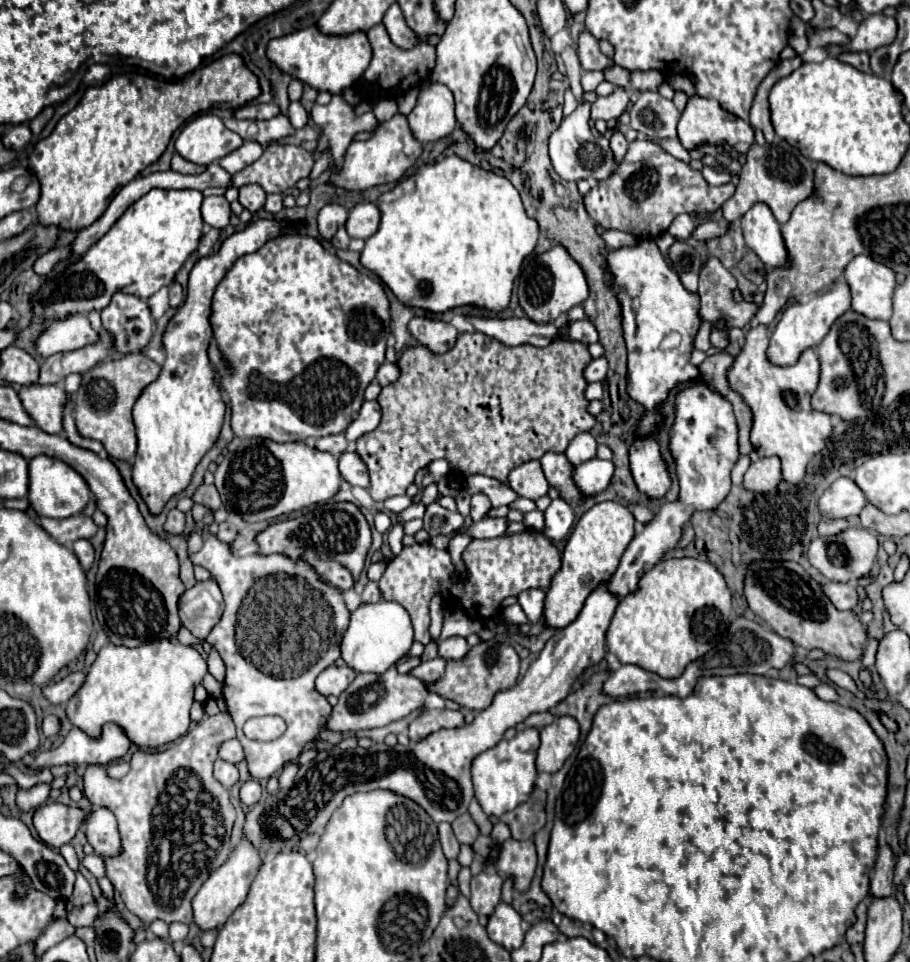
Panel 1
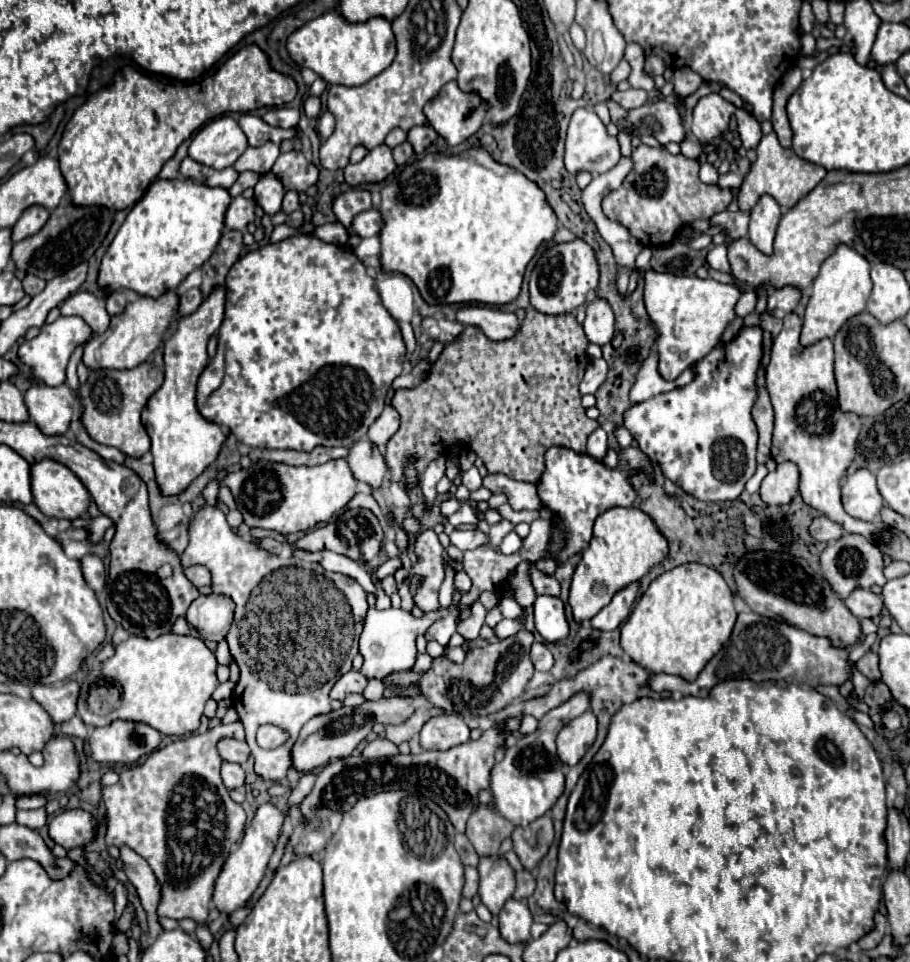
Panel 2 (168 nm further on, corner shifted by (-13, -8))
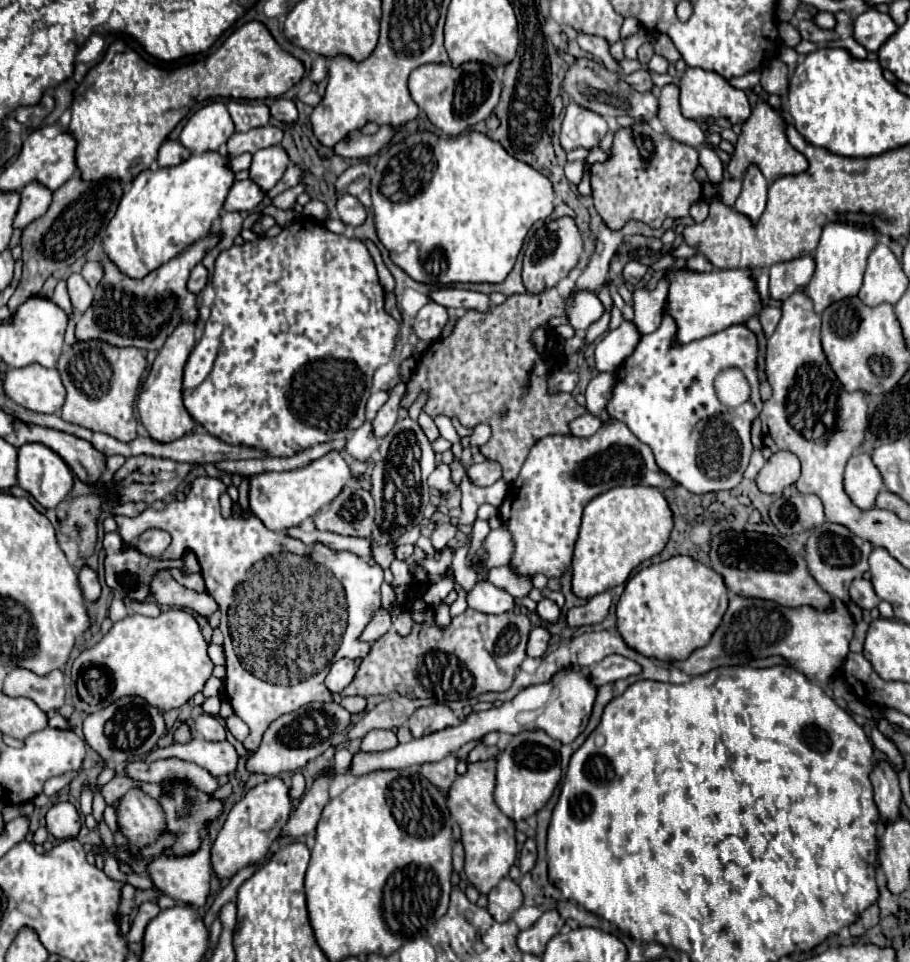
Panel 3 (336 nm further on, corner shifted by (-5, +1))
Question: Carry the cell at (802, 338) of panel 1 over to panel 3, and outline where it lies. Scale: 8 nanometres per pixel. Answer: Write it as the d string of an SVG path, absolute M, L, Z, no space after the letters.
M829 223L823 227L821 241L815 249L815 273L813 279L807 285L807 295L813 301L815 313L823 313L831 303L837 303L847 297L855 297L863 283L865 263L869 257L869 251L877 243L877 235L869 229L857 229L845 223Z

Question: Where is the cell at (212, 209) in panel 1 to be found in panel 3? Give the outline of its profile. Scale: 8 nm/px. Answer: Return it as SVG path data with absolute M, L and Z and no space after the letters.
M237 181L233 183L227 199L225 199L225 211L253 211L263 199L261 189L251 181Z

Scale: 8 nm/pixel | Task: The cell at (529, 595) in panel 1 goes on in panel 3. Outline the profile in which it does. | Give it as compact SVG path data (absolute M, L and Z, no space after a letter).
M545 597L545 599L541 599L537 603L537 615L539 615L539 619L543 623L551 625L551 623L557 623L561 619L561 607L555 601L551 601L551 599Z

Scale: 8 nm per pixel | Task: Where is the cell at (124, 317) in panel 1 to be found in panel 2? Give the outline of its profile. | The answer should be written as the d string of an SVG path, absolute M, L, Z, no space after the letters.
M117 290L117 292L111 292L107 298L105 298L105 306L107 306L107 312L111 316L115 314L121 314L125 310L125 304L127 304L127 298Z

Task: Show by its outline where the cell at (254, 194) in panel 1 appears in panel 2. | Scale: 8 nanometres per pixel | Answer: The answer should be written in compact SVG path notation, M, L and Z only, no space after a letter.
M267 172L261 176L261 180L255 184L255 200L263 208L265 214L275 214L281 210L281 200L285 196L285 188L273 172Z

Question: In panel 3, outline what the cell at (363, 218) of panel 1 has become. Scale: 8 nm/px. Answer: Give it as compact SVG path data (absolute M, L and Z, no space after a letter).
M343 195L337 201L337 211L339 211L339 219L343 223L347 223L347 225L353 225L353 227L363 225L365 223L365 217L367 217L365 207L353 195Z

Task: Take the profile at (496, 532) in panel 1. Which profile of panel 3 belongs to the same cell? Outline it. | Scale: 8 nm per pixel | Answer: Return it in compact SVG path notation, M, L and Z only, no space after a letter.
M445 523L445 525L441 525L441 527L435 527L435 531L433 531L433 535L431 535L433 547L435 547L437 551L441 551L441 549L447 545L447 541L451 541L451 539L455 537L455 533L457 533L457 525L453 525L453 523Z

